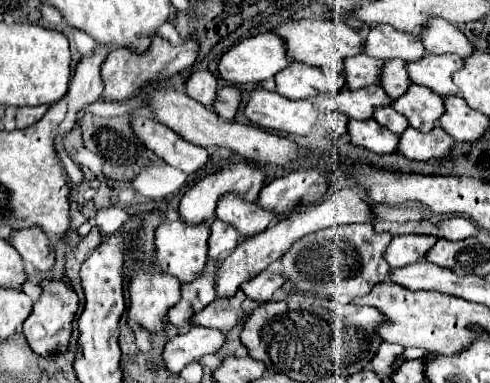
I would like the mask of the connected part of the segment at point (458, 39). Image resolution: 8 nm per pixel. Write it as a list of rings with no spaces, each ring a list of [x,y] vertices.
[[[444,20],[430,22],[430,28],[426,28],[422,34],[422,44],[430,54],[458,54],[460,58],[474,54],[474,46],[468,42],[468,38]]]

